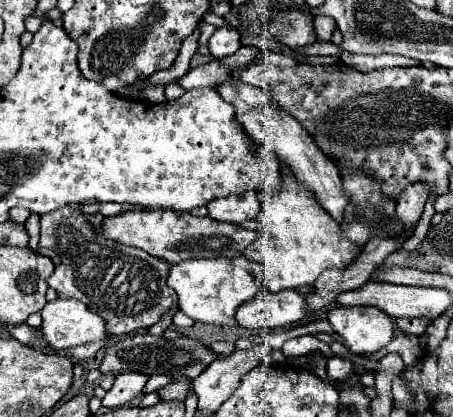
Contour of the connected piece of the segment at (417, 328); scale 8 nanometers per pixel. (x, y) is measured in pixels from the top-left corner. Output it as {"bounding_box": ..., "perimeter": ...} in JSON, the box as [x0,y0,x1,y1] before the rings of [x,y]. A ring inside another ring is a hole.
{"bounding_box":[397,317,431,337],"perimeter":[[[407,317],[397,319],[397,325],[399,325],[401,331],[405,331],[409,335],[417,335],[417,337],[421,337],[425,333],[425,329],[427,329],[429,323],[431,321],[427,321],[427,319],[407,319]]]}

